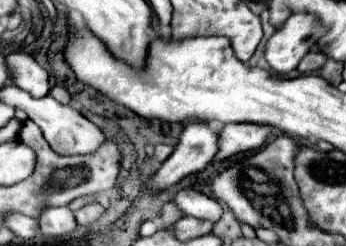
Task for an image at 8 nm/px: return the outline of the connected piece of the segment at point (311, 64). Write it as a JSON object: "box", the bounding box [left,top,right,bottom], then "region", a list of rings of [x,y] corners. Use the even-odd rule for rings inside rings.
{"box":[298,49,326,73],"region":[[[310,49],[310,51],[304,55],[304,59],[300,61],[298,71],[300,71],[300,73],[310,73],[310,71],[316,71],[316,69],[320,69],[320,67],[324,65],[324,61],[326,61],[326,57],[324,57],[322,53],[318,53],[316,49]]]}

